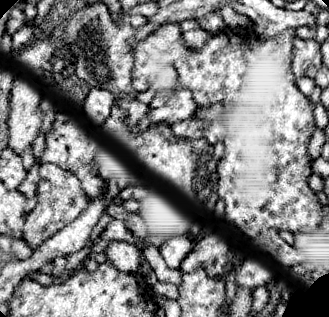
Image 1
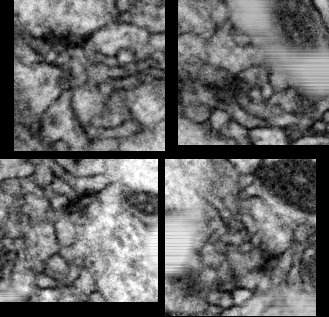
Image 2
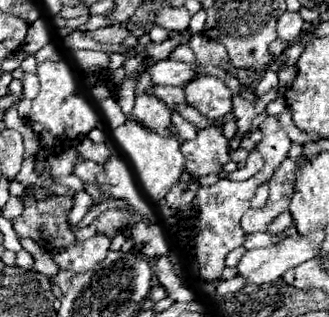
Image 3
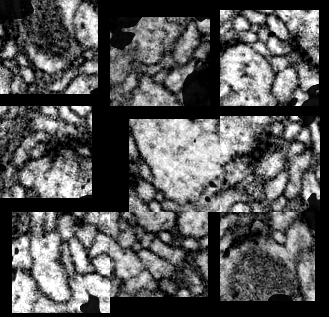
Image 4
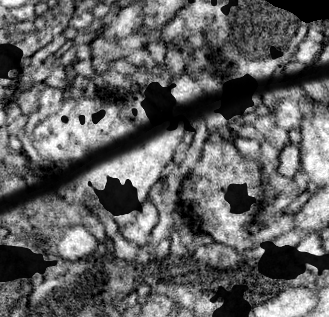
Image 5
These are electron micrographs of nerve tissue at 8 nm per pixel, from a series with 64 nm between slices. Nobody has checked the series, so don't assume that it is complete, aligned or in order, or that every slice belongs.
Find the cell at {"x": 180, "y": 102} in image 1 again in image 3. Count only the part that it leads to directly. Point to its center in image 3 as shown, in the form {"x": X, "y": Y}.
{"x": 88, "y": 171}

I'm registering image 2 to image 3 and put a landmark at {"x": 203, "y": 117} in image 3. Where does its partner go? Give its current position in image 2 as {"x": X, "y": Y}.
{"x": 113, "y": 110}

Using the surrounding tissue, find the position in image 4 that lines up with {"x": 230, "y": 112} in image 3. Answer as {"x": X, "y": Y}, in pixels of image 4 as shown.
{"x": 175, "y": 235}

